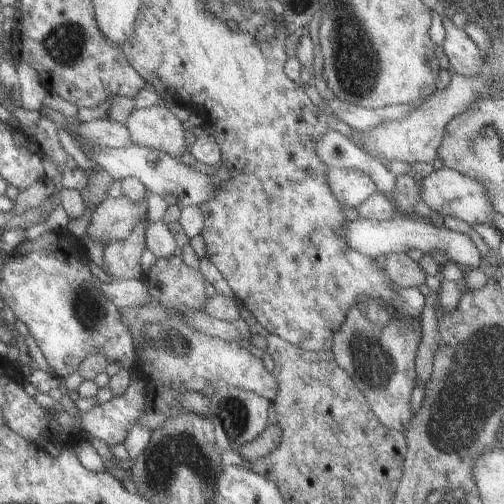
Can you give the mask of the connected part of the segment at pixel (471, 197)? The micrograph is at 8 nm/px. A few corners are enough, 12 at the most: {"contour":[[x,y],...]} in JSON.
{"contour":[[441,167],[418,178],[434,212],[474,227],[495,212],[484,185]]}

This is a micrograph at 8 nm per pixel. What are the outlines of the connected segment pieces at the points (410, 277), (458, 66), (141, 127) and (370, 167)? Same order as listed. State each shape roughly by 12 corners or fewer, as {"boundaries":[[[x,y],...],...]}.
{"boundaries":[[[405,252],[387,254],[383,268],[400,288],[419,287],[427,276]],[[445,14],[442,50],[449,68],[480,74],[486,55]],[[164,105],[133,109],[132,145],[177,158],[188,150],[183,123]],[[339,131],[324,132],[316,154],[327,167],[356,168],[392,195],[397,176]]]}

